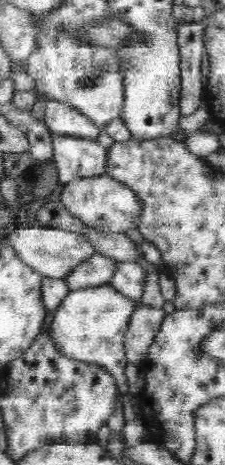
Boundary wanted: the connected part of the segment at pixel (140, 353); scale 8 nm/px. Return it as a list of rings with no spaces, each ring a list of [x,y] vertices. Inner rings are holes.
[[[137,306],[125,334],[124,348],[129,362],[138,365],[146,357],[167,315],[163,308]]]

